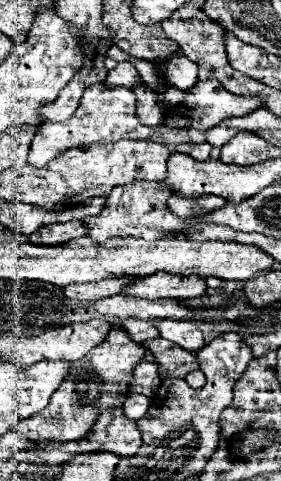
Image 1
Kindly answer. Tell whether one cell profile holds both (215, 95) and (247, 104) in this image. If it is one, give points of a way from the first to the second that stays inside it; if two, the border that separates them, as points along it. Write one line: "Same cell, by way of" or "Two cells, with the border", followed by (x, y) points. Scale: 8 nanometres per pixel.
Same cell, by way of (230, 103)

